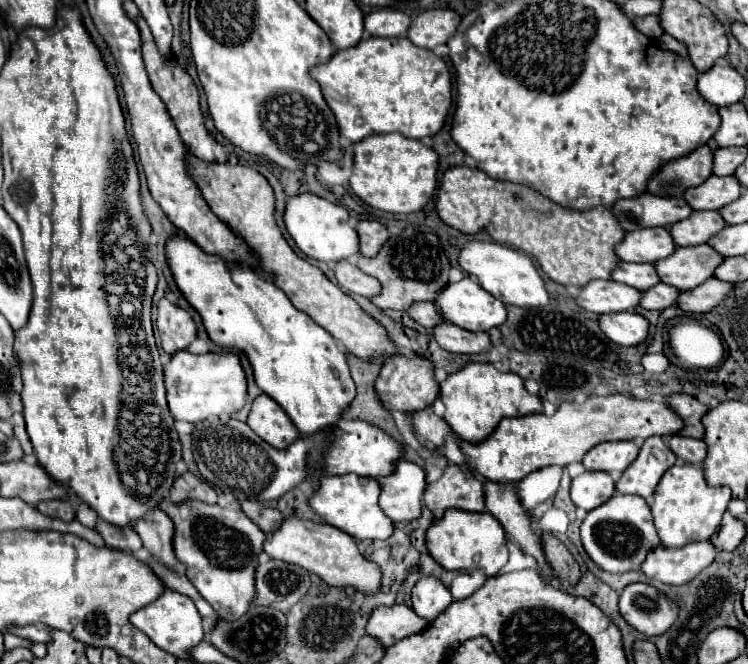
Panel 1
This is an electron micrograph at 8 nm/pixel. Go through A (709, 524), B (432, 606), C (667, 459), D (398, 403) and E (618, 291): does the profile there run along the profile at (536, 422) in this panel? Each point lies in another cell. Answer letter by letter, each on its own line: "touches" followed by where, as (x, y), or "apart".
A: apart
B: apart
C: touches (652, 435)
D: touches (420, 409)
E: apart

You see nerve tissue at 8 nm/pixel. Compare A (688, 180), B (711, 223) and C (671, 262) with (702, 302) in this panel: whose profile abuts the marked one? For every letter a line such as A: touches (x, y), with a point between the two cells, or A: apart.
A: apart
B: apart
C: touches (698, 285)

